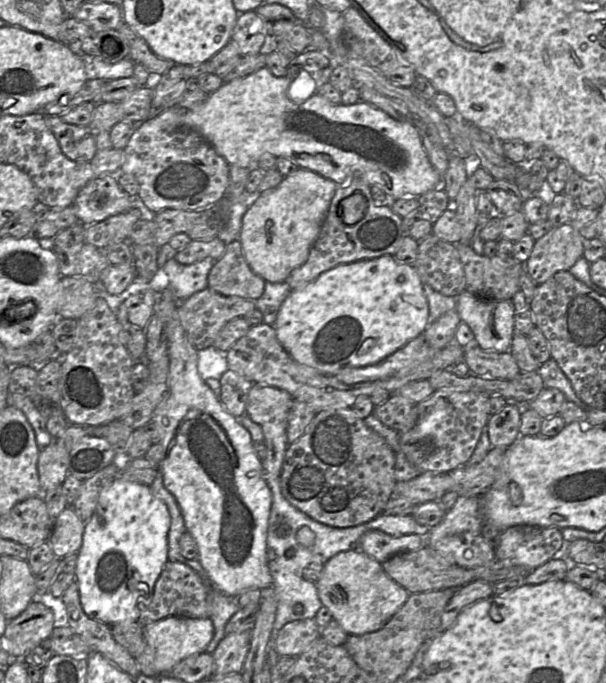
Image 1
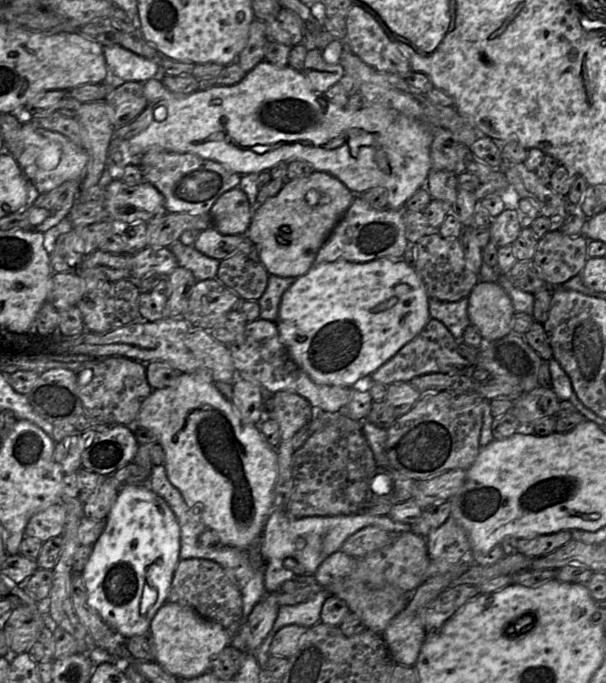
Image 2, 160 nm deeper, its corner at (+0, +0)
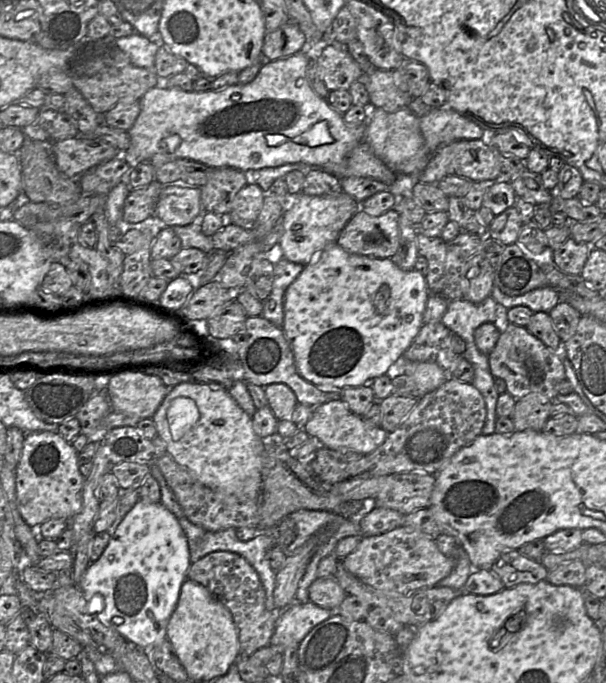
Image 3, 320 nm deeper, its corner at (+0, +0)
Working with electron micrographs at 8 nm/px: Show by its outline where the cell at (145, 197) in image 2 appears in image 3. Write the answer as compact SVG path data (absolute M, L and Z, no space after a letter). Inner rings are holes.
M164 185L154 216L166 226L173 227L188 225L202 213L200 187Z

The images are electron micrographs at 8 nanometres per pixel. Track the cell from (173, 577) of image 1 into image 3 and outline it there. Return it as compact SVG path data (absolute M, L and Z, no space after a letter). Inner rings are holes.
M215 551L192 563L187 579L206 587L232 614L238 633L240 656L250 657L262 647L270 645L277 617L282 610L266 608L266 593L258 573L241 555L229 551Z

